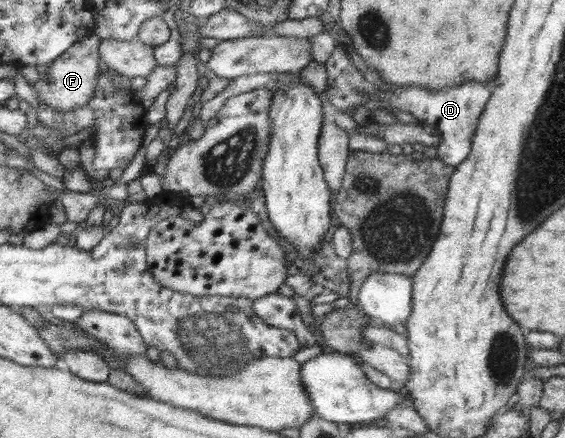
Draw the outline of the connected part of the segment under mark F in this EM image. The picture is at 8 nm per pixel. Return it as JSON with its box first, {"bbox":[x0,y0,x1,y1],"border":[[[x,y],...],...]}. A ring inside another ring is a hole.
{"bbox":[33,33,102,112],"border":[[[97,33],[87,36],[49,65],[48,71],[40,75],[39,81],[33,85],[33,89],[38,93],[40,105],[47,104],[58,112],[68,112],[89,103],[99,85],[101,75],[101,42],[102,39]]]}

